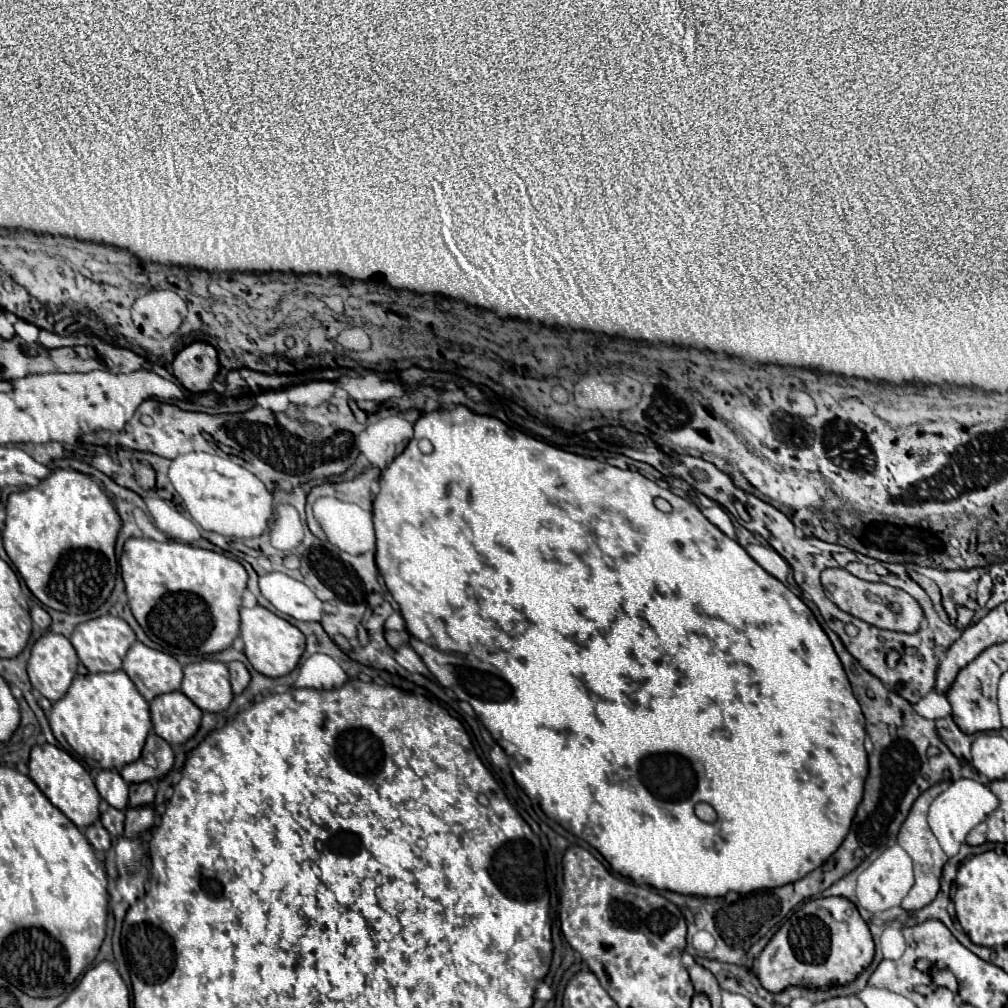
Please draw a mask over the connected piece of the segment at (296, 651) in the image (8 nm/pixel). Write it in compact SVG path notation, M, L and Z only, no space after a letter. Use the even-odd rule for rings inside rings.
M256 605L252 609L242 607L240 609L240 619L242 619L242 629L240 629L240 637L244 639L244 655L248 657L250 665L266 675L266 677L284 677L290 671L296 669L302 653L304 653L304 635L286 619L274 615L272 611Z

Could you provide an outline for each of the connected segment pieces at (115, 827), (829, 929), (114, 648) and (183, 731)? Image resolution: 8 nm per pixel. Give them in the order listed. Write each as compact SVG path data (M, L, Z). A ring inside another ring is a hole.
M108 807L108 809L102 813L100 821L102 821L104 829L106 829L114 839L122 835L122 831L124 831L124 811L118 811L118 809L114 809L114 807Z
M824 897L806 901L778 929L758 959L758 979L770 993L780 993L788 985L798 987L844 987L852 983L874 957L874 941L856 905L844 897Z
M102 615L98 619L80 623L72 637L70 637L80 663L90 671L90 673L106 673L106 671L118 671L122 669L122 661L124 661L124 653L128 653L128 649L136 643L136 635L134 631L128 627L128 623L124 619L112 617L112 615Z
M180 691L158 695L150 703L154 733L164 737L168 745L184 745L190 741L202 719L202 711Z

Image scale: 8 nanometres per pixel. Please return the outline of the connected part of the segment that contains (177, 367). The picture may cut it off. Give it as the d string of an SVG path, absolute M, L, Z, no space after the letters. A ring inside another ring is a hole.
M192 343L184 347L174 363L174 377L194 395L212 391L212 381L218 373L218 355L208 343Z

